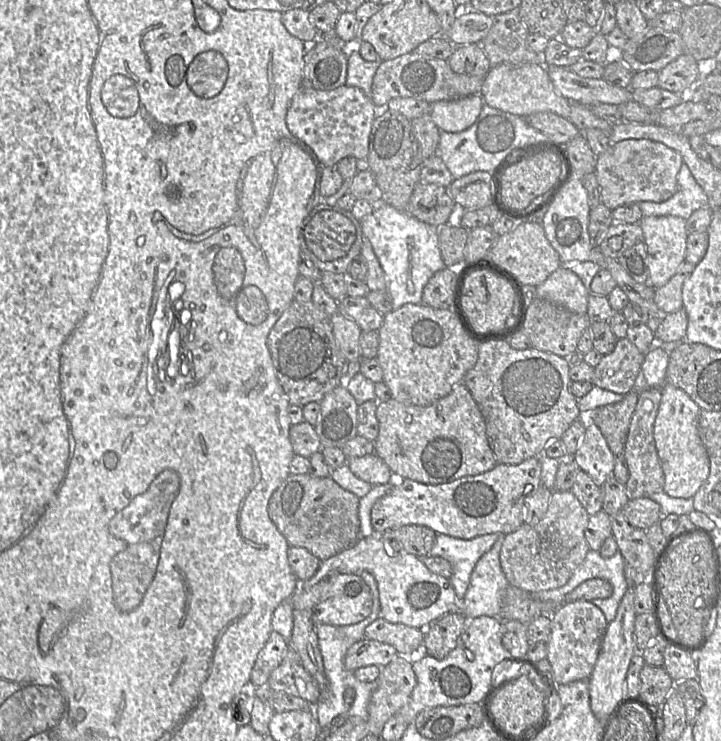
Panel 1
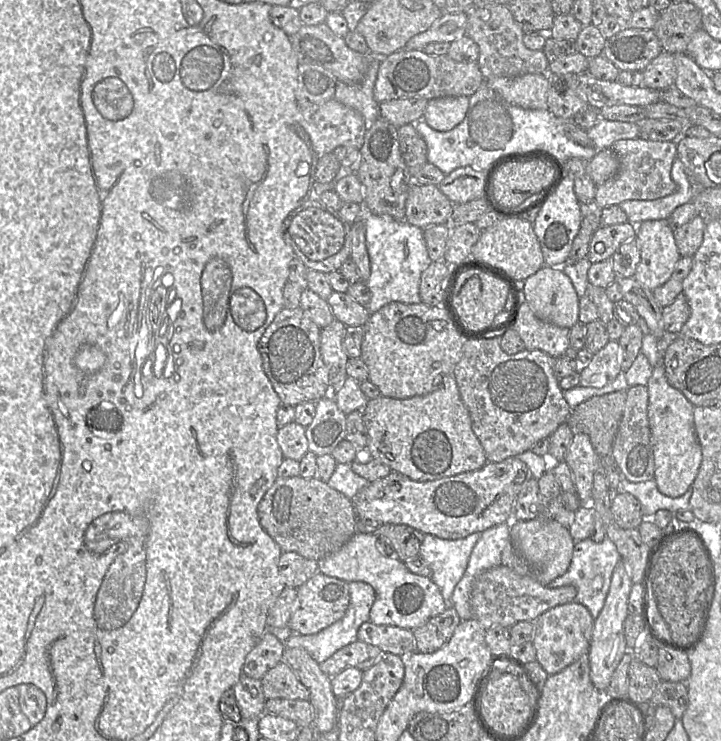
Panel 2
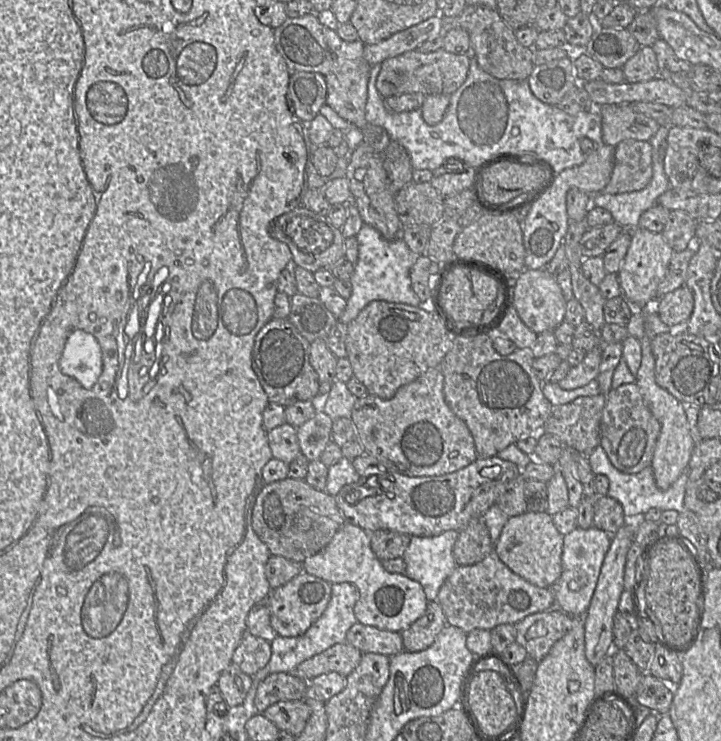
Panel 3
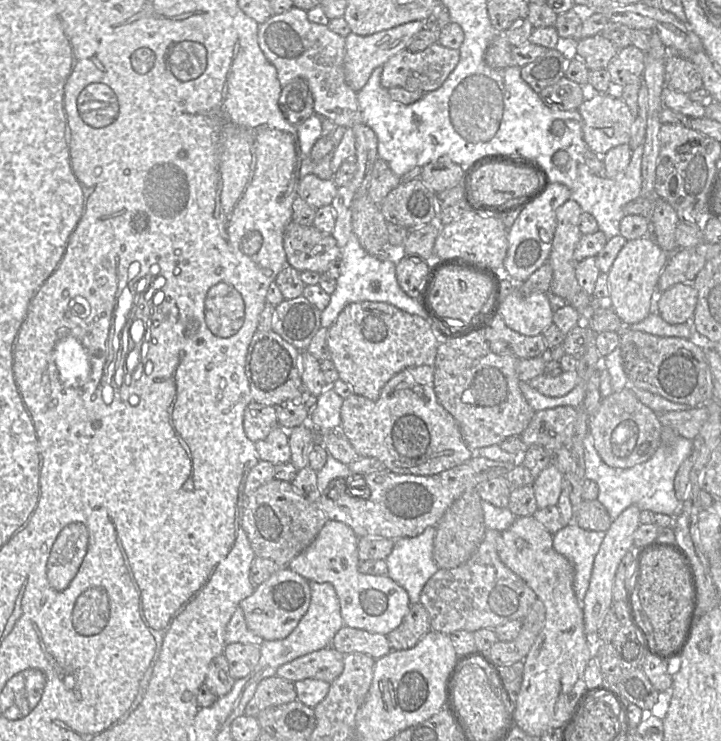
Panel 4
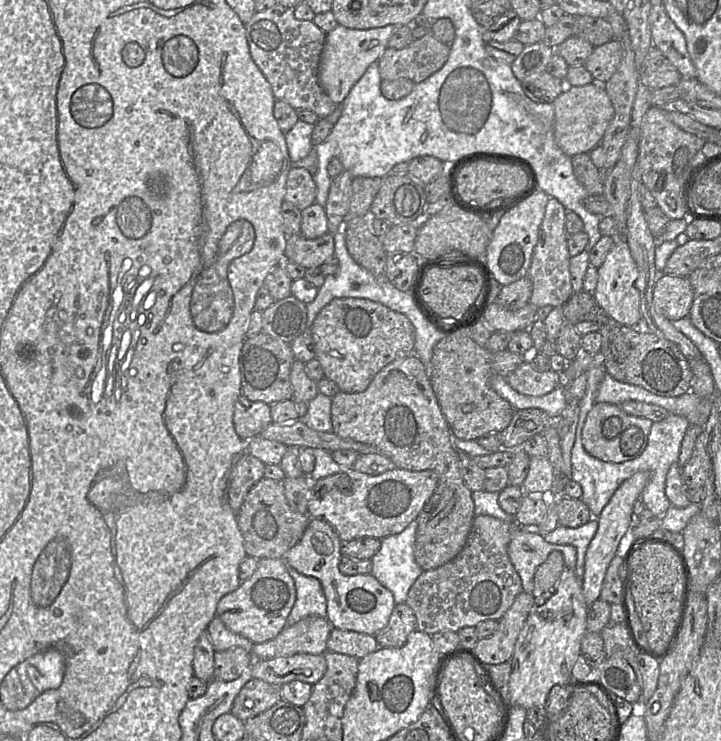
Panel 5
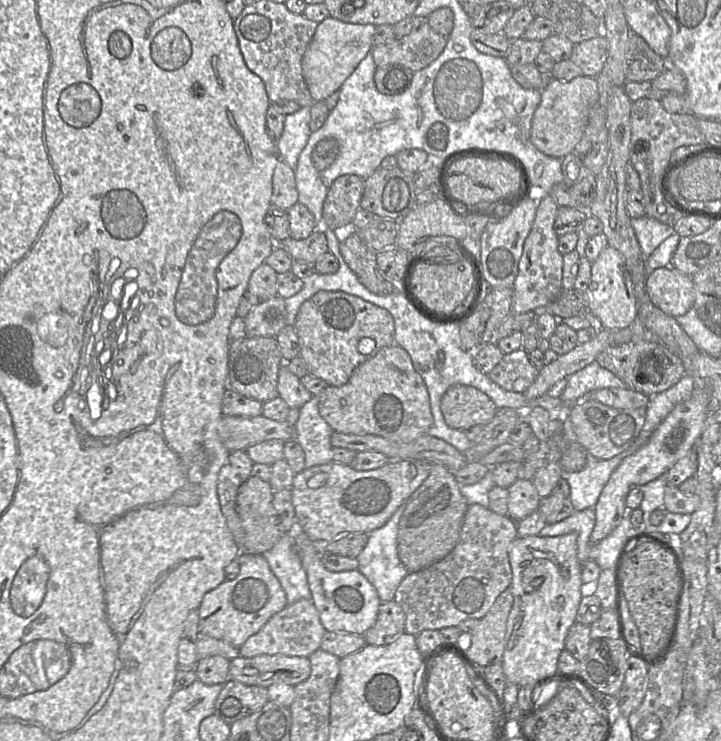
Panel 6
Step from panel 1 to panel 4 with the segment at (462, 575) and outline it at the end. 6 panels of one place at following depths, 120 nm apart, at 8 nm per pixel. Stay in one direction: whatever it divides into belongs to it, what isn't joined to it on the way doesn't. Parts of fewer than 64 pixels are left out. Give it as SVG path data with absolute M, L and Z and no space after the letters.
M427 527L417 536L396 539L385 559L387 576L406 590L410 604L420 601L424 585L439 570L433 559L435 535L435 527Z

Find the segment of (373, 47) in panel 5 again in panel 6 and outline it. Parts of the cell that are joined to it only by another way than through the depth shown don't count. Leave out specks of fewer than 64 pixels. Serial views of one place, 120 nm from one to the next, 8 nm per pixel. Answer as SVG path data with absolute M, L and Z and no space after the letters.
M331 16L321 21L302 58L302 72L314 102L337 92L359 63L371 52L376 26L345 23Z

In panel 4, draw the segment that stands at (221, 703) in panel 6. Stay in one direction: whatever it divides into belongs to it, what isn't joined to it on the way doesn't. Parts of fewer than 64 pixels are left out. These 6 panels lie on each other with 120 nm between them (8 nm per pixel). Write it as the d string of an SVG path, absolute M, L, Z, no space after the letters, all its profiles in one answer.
M276 675L259 682L251 700L246 704L244 716L256 717L261 711L297 699L294 682Z

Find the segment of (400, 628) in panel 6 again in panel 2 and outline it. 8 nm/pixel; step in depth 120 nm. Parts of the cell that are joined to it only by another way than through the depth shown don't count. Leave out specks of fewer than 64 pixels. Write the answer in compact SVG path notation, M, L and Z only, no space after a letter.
M453 607L432 617L425 624L410 629L416 641L416 651L432 653L448 643L461 619Z

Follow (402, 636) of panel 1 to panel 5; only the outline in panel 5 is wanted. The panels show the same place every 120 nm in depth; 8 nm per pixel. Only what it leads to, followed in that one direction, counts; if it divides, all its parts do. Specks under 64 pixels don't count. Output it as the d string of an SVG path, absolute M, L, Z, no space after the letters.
M333 627L327 640L327 650L357 659L376 651L379 645L373 635Z

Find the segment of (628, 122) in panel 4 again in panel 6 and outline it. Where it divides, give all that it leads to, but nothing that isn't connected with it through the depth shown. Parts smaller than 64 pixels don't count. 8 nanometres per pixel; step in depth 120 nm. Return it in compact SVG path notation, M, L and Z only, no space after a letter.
M578 76L569 82L550 79L541 91L541 101L532 118L531 143L545 155L558 159L573 152L584 134L590 108L598 100L599 91L596 78Z

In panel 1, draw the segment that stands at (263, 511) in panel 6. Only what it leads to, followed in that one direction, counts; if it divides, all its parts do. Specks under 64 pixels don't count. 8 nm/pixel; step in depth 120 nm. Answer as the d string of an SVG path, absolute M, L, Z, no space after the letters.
M290 474L272 494L268 503L268 515L289 547L305 548L320 561L324 561L349 548L361 538L358 508L359 498L339 486L330 476Z

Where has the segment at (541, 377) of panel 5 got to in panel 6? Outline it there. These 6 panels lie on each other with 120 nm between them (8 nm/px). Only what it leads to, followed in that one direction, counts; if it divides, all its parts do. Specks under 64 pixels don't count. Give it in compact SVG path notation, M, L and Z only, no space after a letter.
M519 349L504 354L488 373L489 378L505 390L523 393L534 382L539 372L529 362L528 353Z

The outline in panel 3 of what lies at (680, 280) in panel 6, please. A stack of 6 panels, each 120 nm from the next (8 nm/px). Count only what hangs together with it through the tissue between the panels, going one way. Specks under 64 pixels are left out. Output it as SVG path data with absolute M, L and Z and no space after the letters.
M684 284L659 297L653 304L661 320L670 327L681 327L690 318L694 308L692 291Z

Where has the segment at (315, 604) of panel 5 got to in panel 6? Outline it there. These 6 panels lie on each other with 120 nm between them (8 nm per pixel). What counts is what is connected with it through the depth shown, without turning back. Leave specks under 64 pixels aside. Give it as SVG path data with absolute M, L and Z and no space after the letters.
M285 534L272 549L262 555L284 590L288 605L301 599L312 600L307 574L302 566L301 558L296 552L294 534Z

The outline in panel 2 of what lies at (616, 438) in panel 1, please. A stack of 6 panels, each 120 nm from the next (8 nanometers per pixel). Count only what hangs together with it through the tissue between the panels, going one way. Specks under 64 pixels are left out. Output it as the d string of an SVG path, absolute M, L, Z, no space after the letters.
M626 390L593 396L571 409L566 423L574 433L585 433L601 458L611 457L613 442L624 411Z

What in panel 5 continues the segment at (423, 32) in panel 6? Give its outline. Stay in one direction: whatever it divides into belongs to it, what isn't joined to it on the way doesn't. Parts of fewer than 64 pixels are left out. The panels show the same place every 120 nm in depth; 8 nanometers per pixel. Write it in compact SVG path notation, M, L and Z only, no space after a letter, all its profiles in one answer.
M431 31L405 48L388 47L377 61L380 77L405 78L417 84L439 71L449 54L450 46L437 40Z

